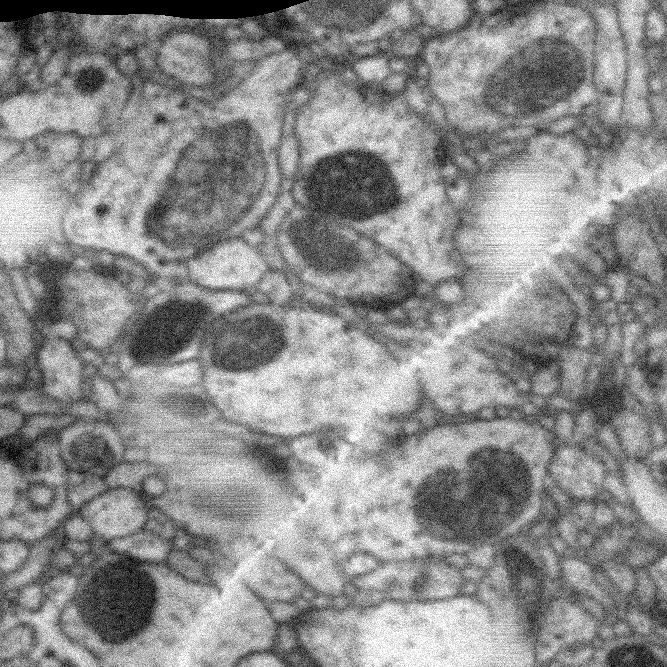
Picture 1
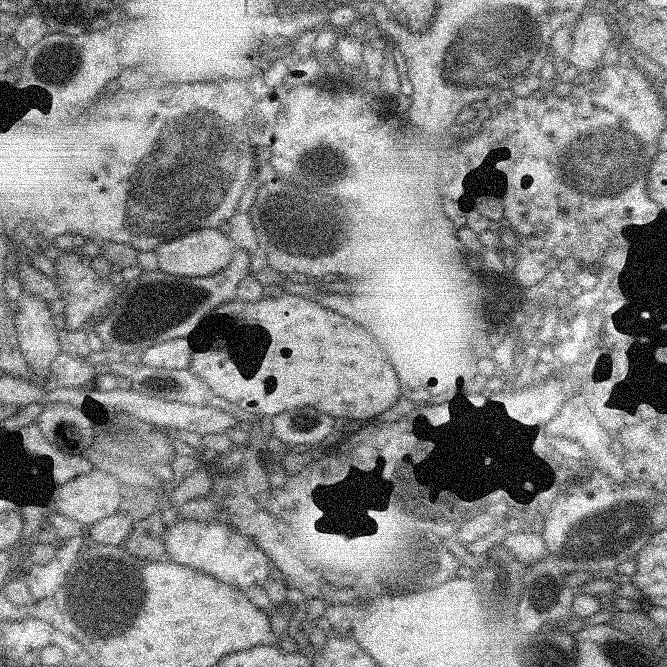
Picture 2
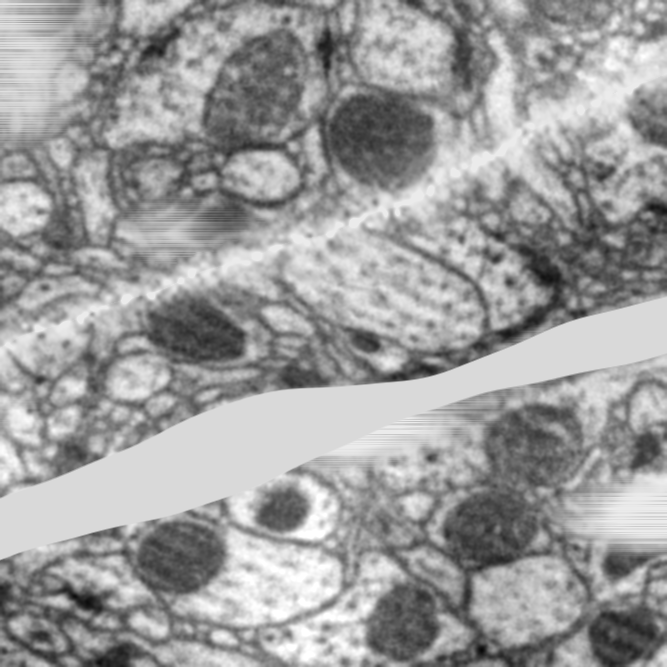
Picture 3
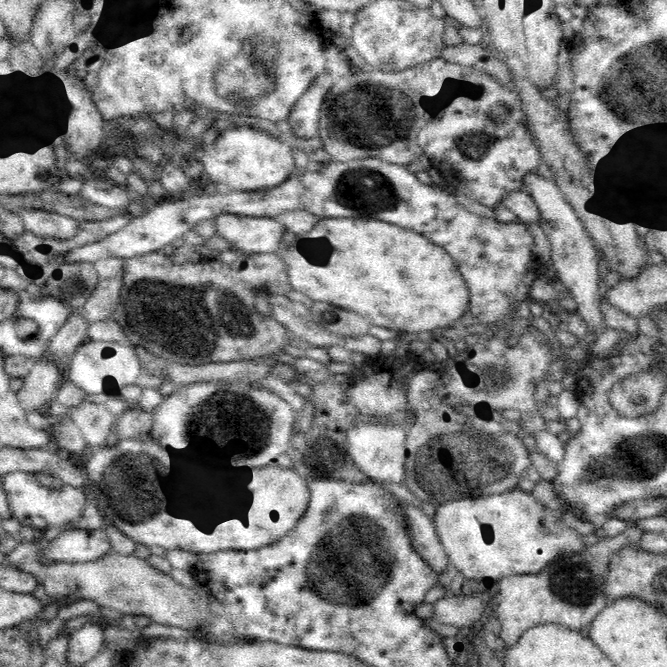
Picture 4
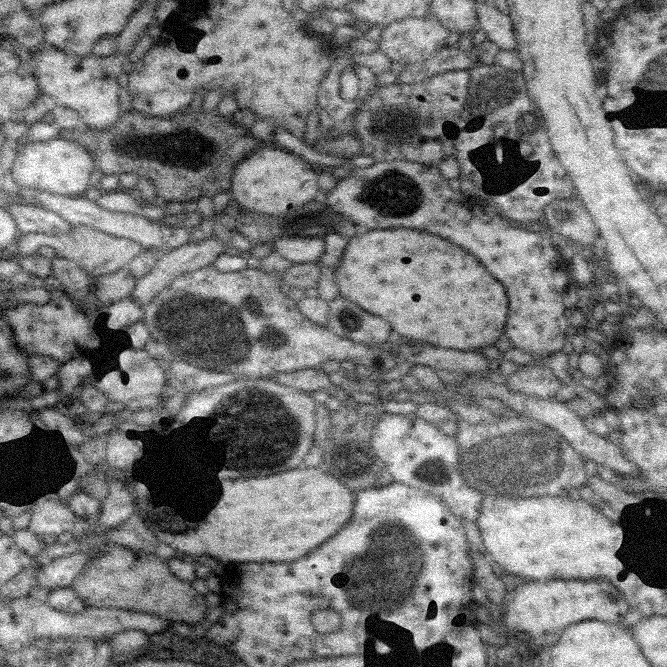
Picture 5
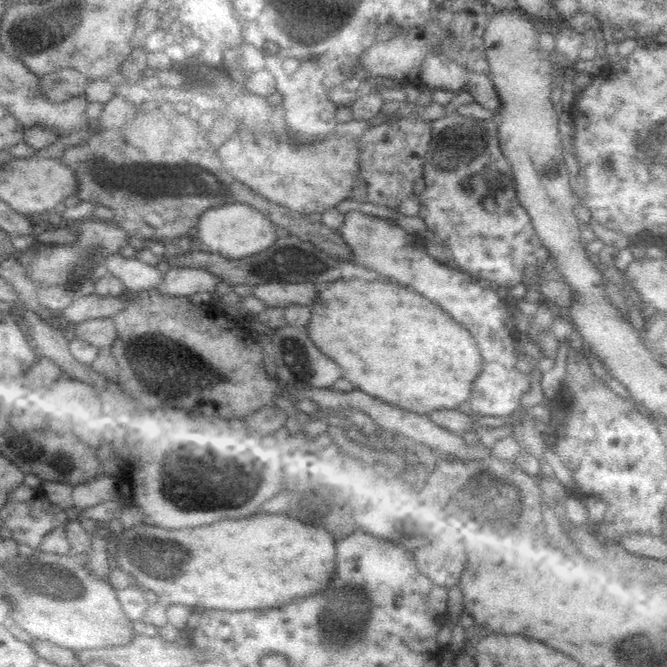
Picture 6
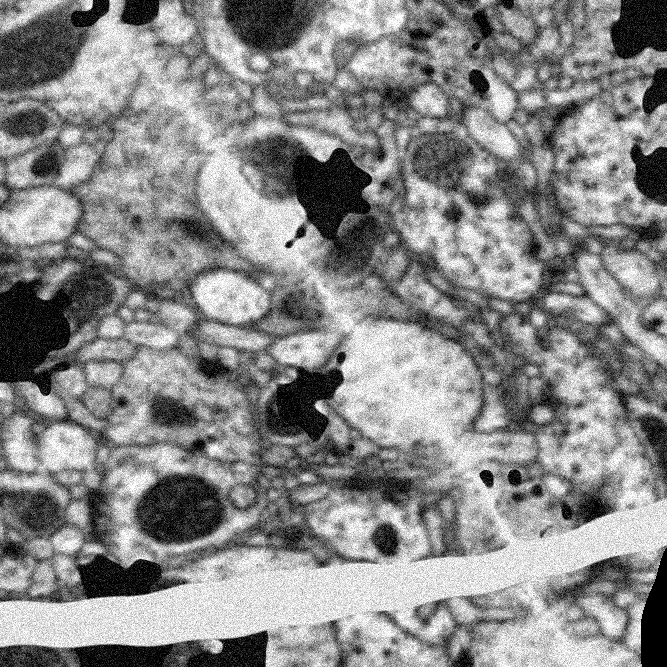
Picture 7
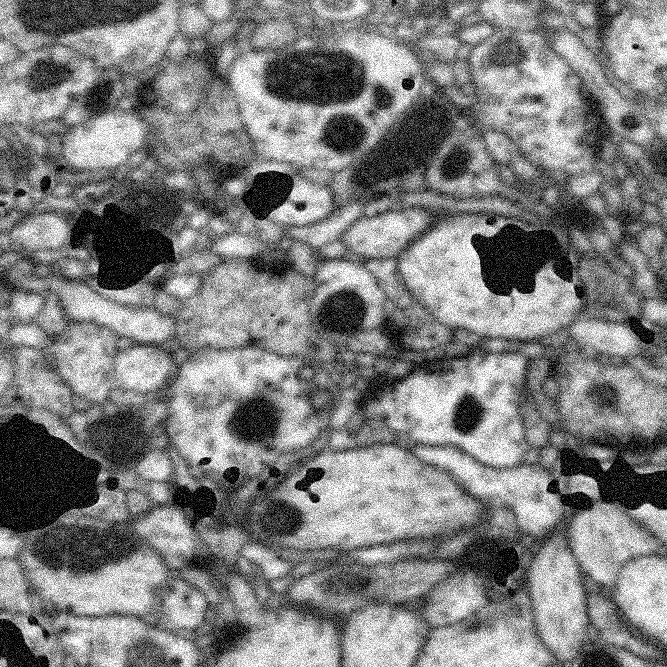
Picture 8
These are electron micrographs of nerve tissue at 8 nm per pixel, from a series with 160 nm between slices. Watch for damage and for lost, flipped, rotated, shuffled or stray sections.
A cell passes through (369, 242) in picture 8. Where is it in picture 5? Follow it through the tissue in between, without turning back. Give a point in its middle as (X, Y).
(300, 250)

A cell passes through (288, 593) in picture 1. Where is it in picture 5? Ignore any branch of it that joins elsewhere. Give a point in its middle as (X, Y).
(253, 429)

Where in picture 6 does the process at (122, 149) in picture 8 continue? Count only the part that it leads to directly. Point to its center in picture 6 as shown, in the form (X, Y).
(31, 186)

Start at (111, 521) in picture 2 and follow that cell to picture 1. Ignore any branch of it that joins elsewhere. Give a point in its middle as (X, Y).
(145, 547)

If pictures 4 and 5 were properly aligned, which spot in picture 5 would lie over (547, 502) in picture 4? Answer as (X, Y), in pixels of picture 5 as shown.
(575, 507)

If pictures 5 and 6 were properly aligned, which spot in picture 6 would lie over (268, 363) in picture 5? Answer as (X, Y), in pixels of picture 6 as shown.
(215, 405)

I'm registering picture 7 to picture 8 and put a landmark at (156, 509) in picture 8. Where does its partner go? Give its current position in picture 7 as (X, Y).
(69, 584)

